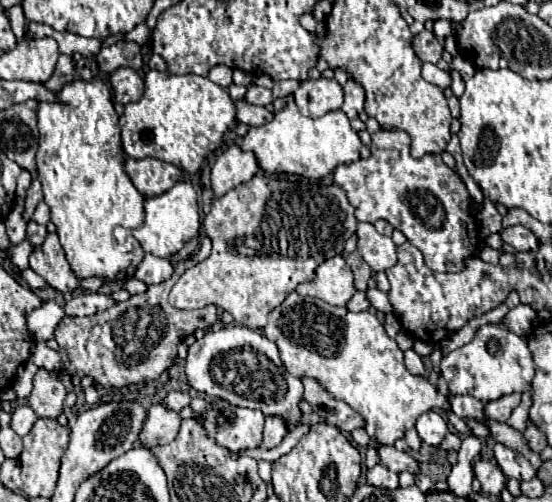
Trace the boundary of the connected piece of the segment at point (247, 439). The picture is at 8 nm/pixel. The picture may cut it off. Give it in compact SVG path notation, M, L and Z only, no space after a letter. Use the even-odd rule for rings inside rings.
M215 401L211 407L213 409L203 413L205 419L199 423L219 445L229 451L255 449L261 445L265 423L265 415L261 411L235 407L227 401Z

